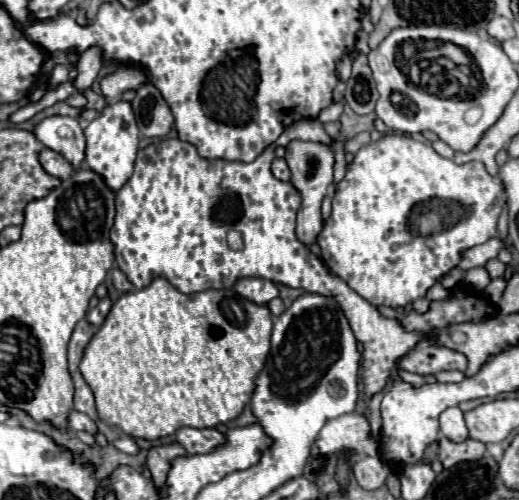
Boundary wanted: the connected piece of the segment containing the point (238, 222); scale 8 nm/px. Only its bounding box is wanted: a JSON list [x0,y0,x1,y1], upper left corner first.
[110,138,420,398]

